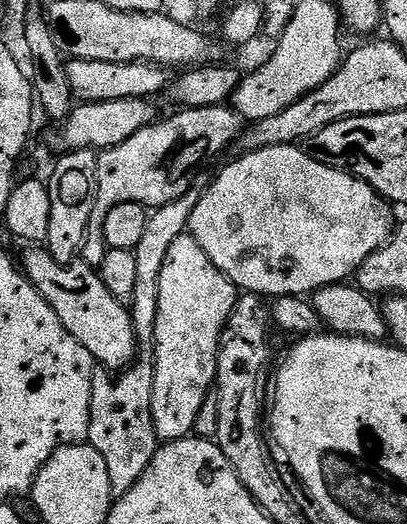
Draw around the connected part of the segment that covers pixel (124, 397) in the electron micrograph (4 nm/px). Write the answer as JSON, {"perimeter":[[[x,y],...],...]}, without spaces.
{"perimeter":[[[193,186],[182,198],[178,198],[169,204],[159,205],[149,215],[146,222],[146,230],[142,234],[142,239],[134,249],[137,261],[136,289],[134,290],[134,302],[130,305],[132,314],[132,325],[138,345],[138,359],[131,366],[123,369],[116,380],[112,381],[113,373],[109,369],[100,366],[92,373],[92,397],[90,398],[90,430],[88,431],[87,443],[92,445],[98,454],[102,454],[102,459],[106,461],[106,470],[110,473],[110,486],[113,497],[120,497],[146,474],[146,466],[154,458],[158,441],[154,430],[154,418],[152,417],[152,395],[154,394],[154,345],[156,342],[156,323],[158,322],[158,286],[162,278],[162,266],[166,262],[166,254],[170,246],[180,236],[188,232],[188,223],[194,214],[194,206],[198,206],[201,189]]]}

